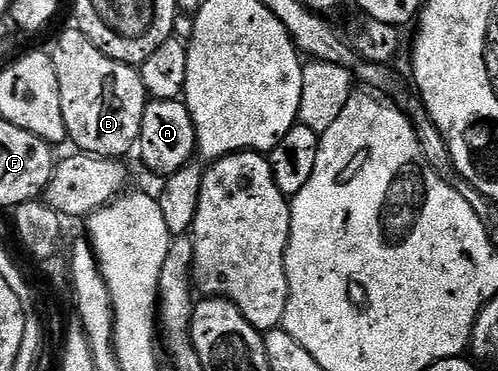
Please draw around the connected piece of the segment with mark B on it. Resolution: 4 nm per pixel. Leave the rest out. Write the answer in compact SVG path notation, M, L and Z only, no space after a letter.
M71 28L60 34L56 47L50 50L54 72L58 72L58 92L62 100L62 116L66 120L66 128L71 145L76 145L77 151L93 154L95 158L123 159L123 154L133 153L134 147L140 141L142 116L148 107L149 96L140 79L139 69L128 66L124 62L106 56L95 44L79 30Z

